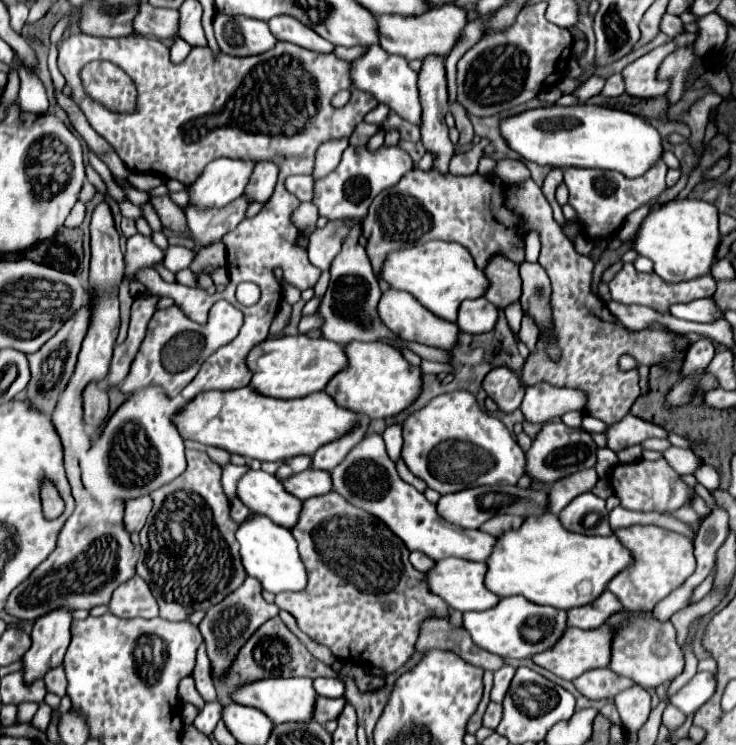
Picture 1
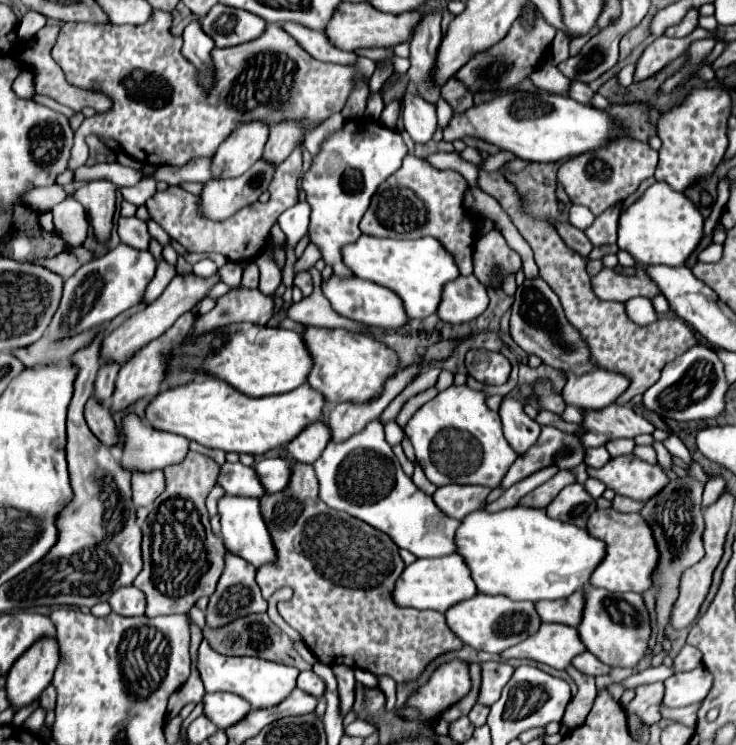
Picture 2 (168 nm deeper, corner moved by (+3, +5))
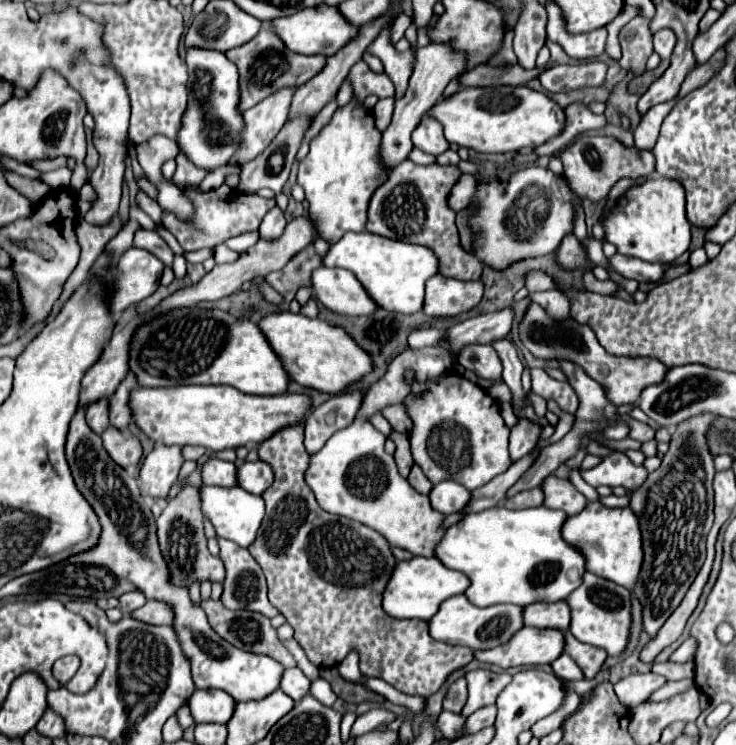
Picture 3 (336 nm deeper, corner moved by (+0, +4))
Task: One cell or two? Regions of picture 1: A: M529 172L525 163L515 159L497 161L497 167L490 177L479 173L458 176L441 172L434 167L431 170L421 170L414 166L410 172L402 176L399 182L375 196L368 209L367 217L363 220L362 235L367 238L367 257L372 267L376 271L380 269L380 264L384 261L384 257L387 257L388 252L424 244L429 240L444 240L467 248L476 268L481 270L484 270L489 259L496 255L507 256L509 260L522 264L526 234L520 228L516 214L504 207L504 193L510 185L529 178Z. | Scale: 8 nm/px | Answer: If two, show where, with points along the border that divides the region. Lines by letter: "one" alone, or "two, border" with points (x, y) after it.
A: one

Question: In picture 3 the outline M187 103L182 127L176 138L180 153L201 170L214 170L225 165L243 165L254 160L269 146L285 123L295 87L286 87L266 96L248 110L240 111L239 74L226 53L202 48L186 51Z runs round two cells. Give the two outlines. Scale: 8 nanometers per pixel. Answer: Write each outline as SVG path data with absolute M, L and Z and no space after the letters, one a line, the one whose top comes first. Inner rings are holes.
M202 48L186 51L187 103L182 117L182 127L176 138L180 153L201 170L214 170L230 165L240 148L244 130L243 113L240 111L239 74L226 53Z
M295 87L280 89L248 110L242 111L244 130L240 148L230 160L230 165L243 165L250 162L269 146L283 125L290 122L288 113L295 92Z

